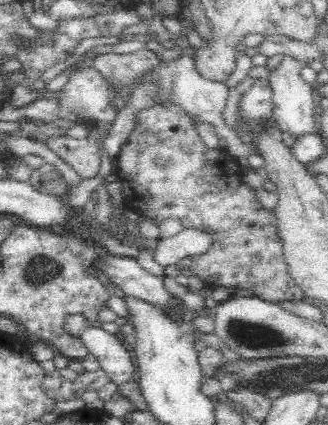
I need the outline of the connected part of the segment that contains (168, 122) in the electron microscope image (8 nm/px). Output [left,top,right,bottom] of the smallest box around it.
[116,106,307,303]

